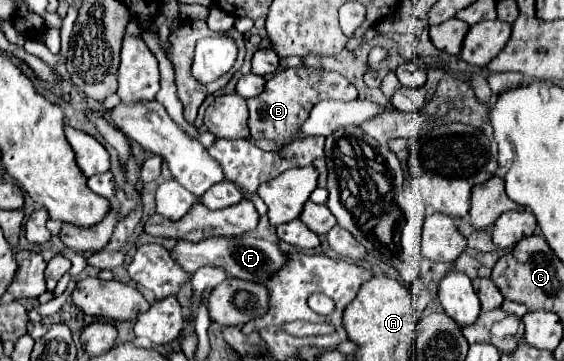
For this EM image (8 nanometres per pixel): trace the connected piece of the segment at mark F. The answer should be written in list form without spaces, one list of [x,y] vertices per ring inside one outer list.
[[[242,234],[234,238],[210,236],[198,242],[176,240],[176,246],[172,248],[170,256],[190,274],[194,274],[196,268],[200,266],[214,266],[214,268],[222,268],[228,278],[240,278],[240,280],[250,280],[250,282],[260,282],[260,284],[266,284],[288,262],[286,252],[280,250],[278,244],[268,242],[264,238],[250,236],[250,234]]]

